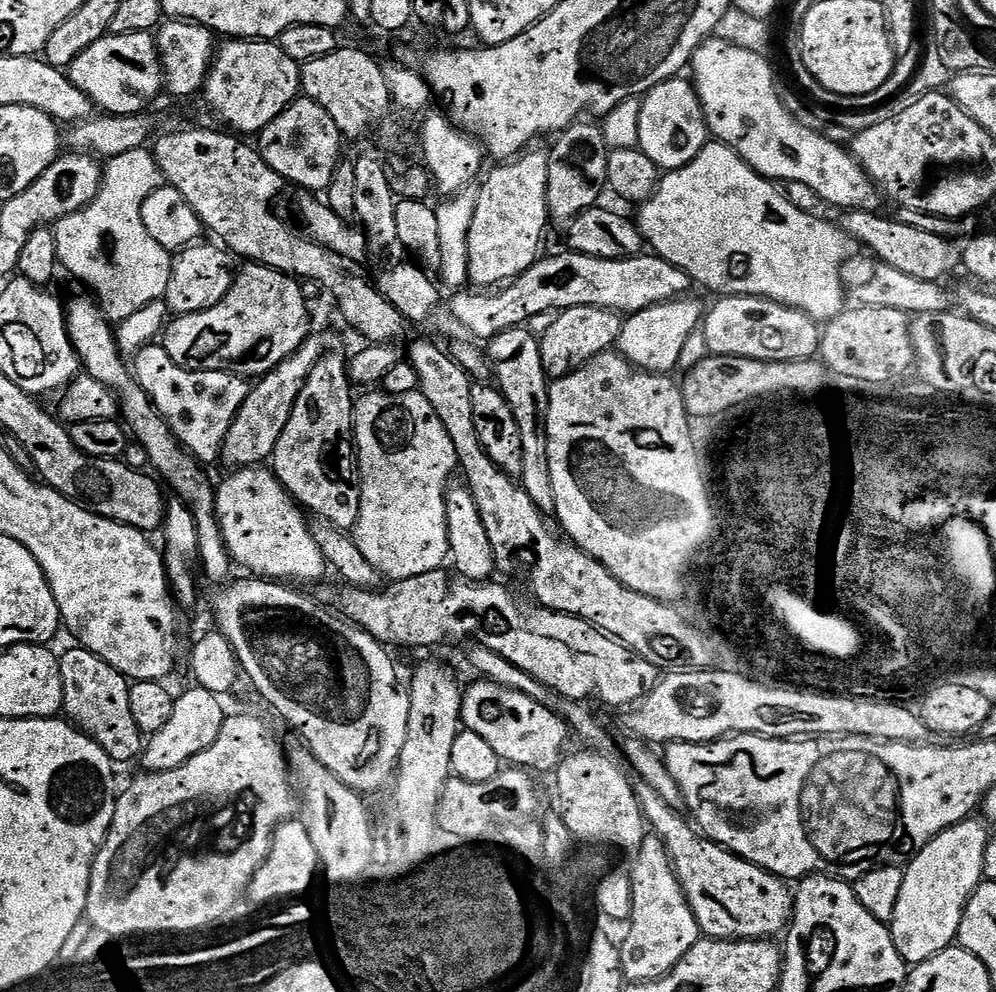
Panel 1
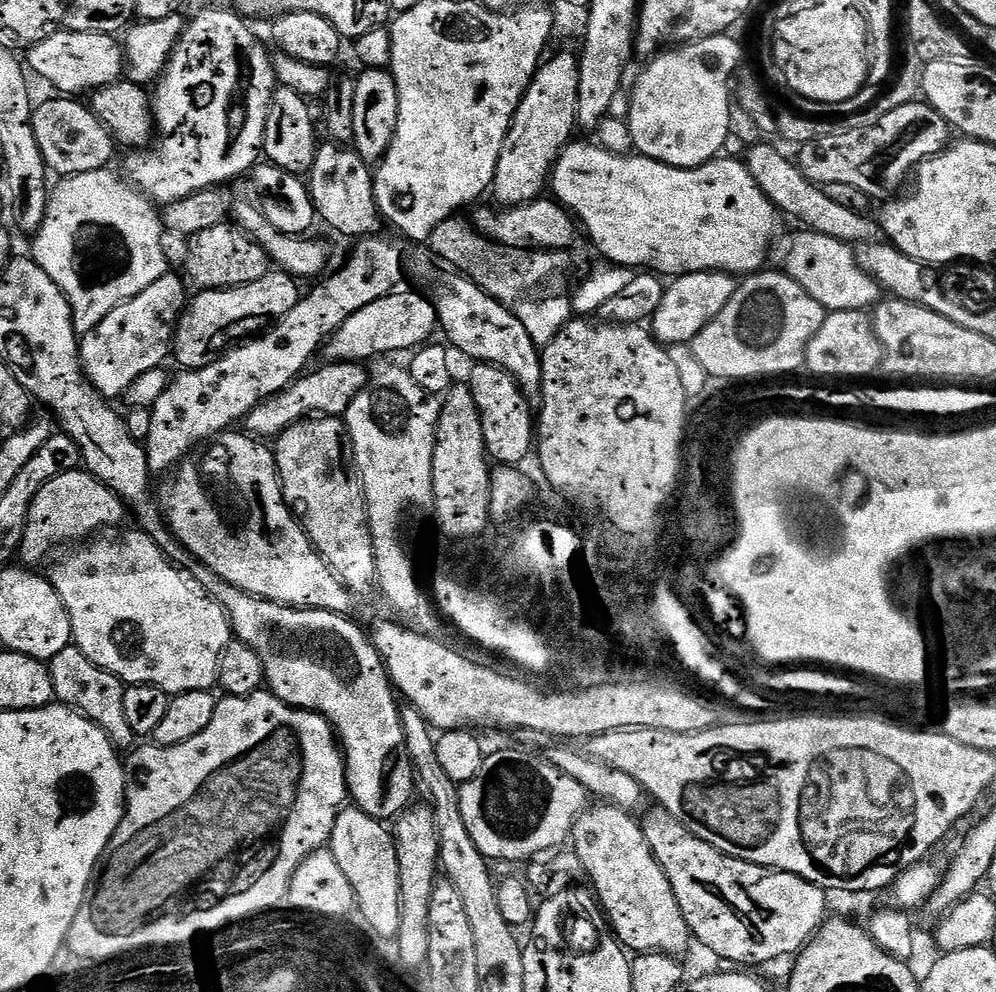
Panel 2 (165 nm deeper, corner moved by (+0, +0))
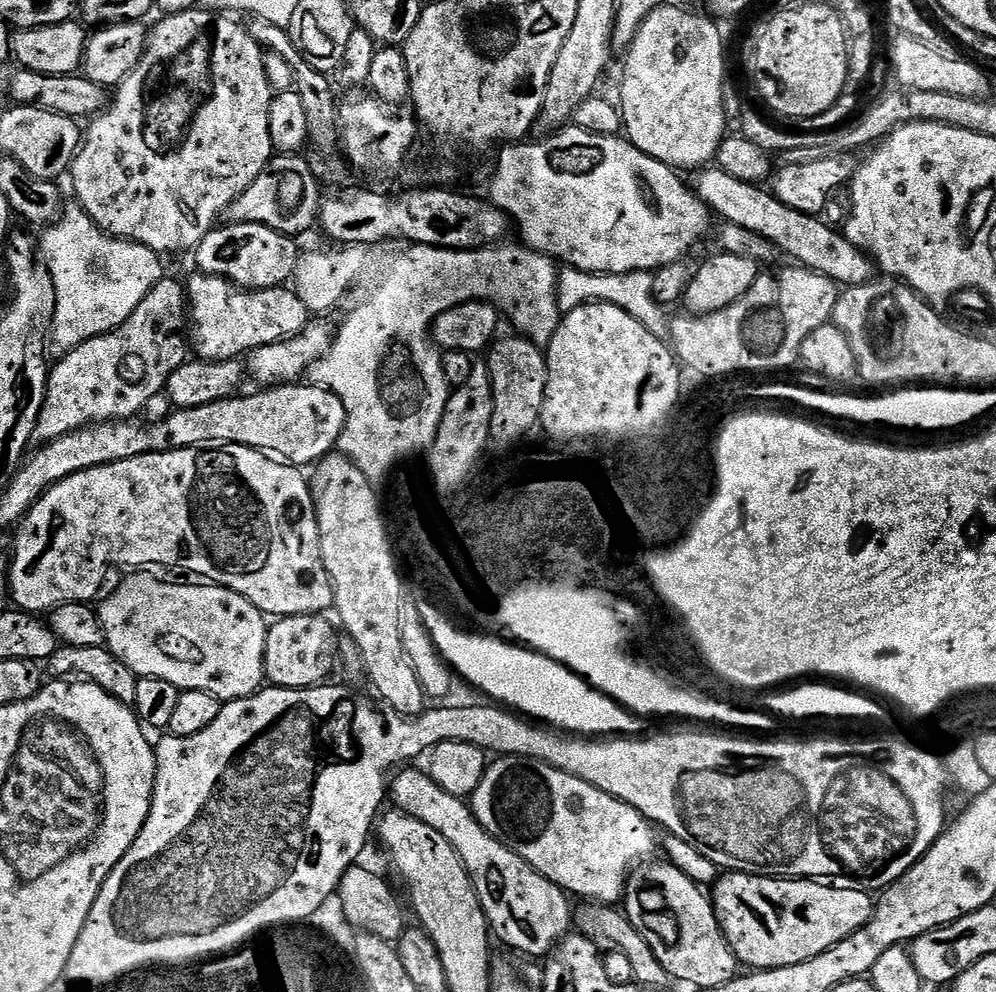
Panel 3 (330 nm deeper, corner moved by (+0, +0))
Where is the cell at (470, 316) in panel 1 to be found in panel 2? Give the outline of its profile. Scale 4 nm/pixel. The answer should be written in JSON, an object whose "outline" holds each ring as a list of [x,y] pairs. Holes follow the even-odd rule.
{"outline":[[[328,362],[317,372],[309,371],[288,385],[283,392],[263,400],[246,417],[247,431],[256,438],[275,438],[299,420],[319,414],[324,418],[340,418],[348,411],[354,398],[368,385],[370,372],[360,362]],[[312,372],[312,373],[311,373]],[[309,375],[309,376],[308,376]]]}

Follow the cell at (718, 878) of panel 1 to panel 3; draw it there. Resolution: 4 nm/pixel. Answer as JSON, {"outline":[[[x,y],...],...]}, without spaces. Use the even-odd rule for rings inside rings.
{"outline":[[[728,872],[715,881],[710,899],[715,908],[717,922],[729,946],[741,965],[752,970],[785,968],[806,962],[842,942],[861,928],[872,916],[874,900],[867,891],[855,886],[831,888],[831,883],[816,878],[777,878],[752,876],[749,872]]]}

